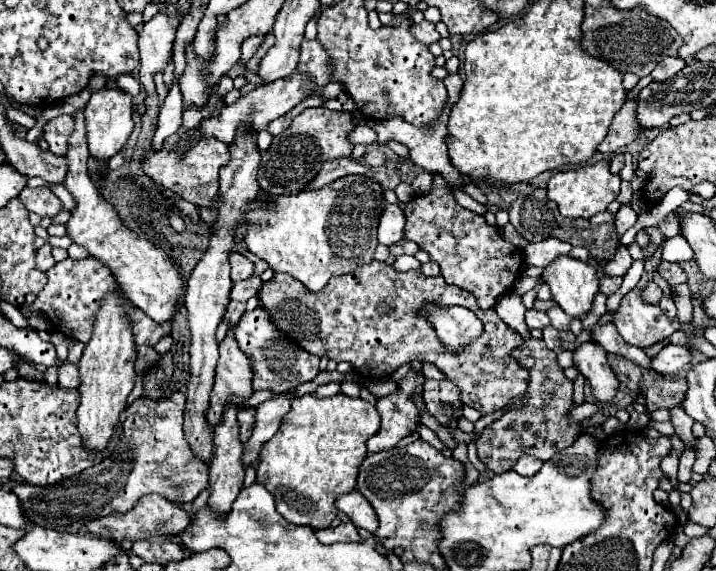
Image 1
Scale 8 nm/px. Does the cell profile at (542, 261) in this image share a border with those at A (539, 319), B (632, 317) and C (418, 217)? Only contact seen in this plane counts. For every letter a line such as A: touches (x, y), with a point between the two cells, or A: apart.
A: apart
B: apart
C: touches (523, 257)

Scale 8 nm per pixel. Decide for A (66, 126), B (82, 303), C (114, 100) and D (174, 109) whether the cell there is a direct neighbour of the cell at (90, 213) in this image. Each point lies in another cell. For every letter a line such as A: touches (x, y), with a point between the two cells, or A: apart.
A: touches (69, 135)
B: touches (107, 266)
C: touches (85, 132)
D: apart

